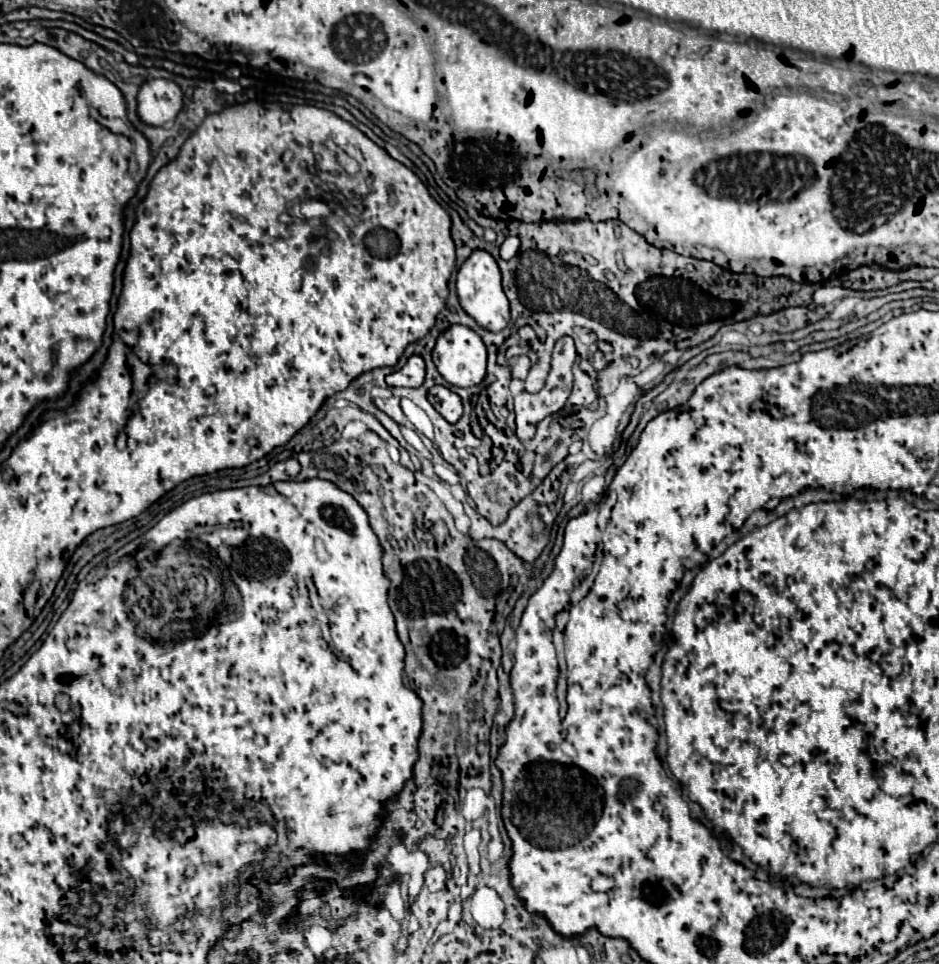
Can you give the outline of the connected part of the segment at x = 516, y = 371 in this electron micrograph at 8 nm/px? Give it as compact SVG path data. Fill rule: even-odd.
M526 355L516 357L514 363L512 363L512 367L510 367L512 377L514 377L514 379L526 379L528 371L530 371L530 359L528 359Z

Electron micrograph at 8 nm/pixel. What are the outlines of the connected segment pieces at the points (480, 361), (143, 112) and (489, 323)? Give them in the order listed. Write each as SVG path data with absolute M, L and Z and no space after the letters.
M450 325L436 341L432 359L436 363L436 369L442 373L442 377L456 387L466 388L479 385L486 375L487 349L480 335L474 333L470 327L464 325Z
M152 79L138 91L136 113L142 123L162 127L166 121L176 119L182 109L182 91L174 81Z
M476 249L460 267L458 277L456 277L456 289L458 289L458 299L462 309L484 329L488 331L502 331L508 321L510 321L510 305L508 299L502 291L500 283L500 269L494 261L494 257L486 251Z

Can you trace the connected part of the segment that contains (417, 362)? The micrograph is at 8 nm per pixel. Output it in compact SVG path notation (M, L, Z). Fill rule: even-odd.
M412 355L400 371L386 377L386 383L398 387L420 387L424 383L424 361L418 355Z

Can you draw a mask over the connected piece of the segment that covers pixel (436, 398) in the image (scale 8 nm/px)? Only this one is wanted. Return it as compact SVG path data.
M436 385L430 389L428 393L428 399L430 403L436 407L436 411L448 421L448 423L458 423L462 413L464 413L464 405L462 405L462 399L460 395L456 395L454 391L442 387L442 385Z

